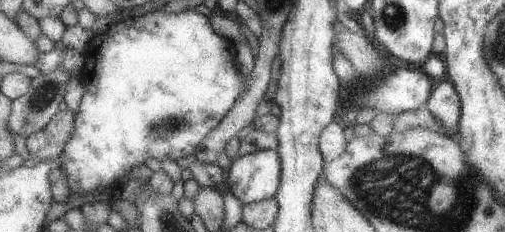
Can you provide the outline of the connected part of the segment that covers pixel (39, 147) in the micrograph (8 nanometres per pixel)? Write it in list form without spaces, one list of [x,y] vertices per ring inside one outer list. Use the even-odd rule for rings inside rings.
[[[61,110],[45,129],[27,139],[27,147],[33,156],[41,161],[61,156],[73,137],[76,117],[72,110]]]

